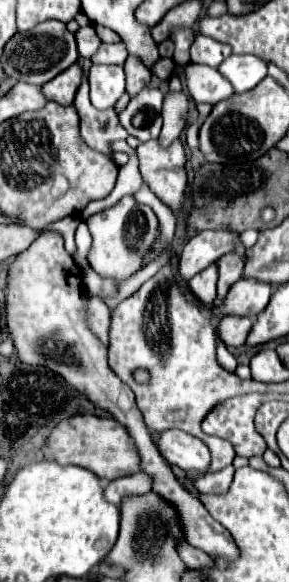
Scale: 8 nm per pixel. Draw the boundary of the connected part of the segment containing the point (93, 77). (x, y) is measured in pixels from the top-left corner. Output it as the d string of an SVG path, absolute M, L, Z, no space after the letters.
M93 65L89 69L91 103L97 109L113 107L125 93L125 73L123 67L115 65Z

